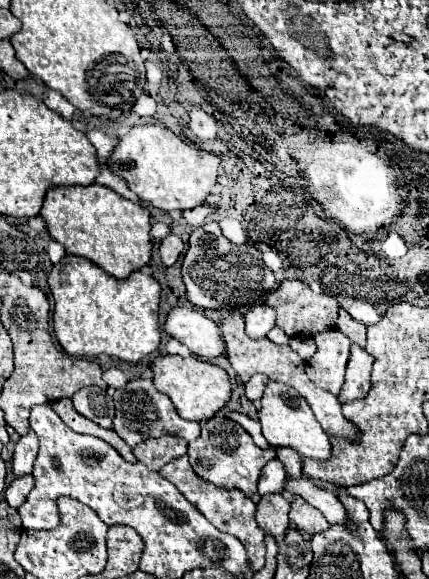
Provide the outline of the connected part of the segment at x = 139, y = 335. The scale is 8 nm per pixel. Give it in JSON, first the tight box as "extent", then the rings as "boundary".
{"extent":[49,255,161,363],"boundary":[[[65,255],[49,273],[49,289],[53,295],[53,331],[67,355],[87,359],[109,355],[137,363],[159,347],[161,287],[153,277],[137,271],[129,279],[115,279],[89,259]]]}

